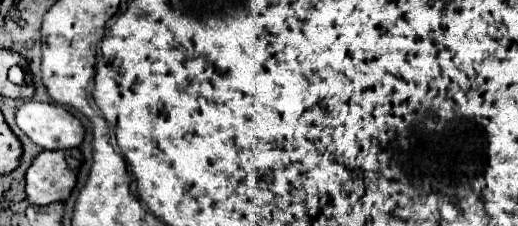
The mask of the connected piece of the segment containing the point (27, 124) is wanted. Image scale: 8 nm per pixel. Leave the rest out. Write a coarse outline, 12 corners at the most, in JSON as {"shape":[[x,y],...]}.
{"shape":[[26,100],[16,122],[44,150],[78,148],[82,122]]}

